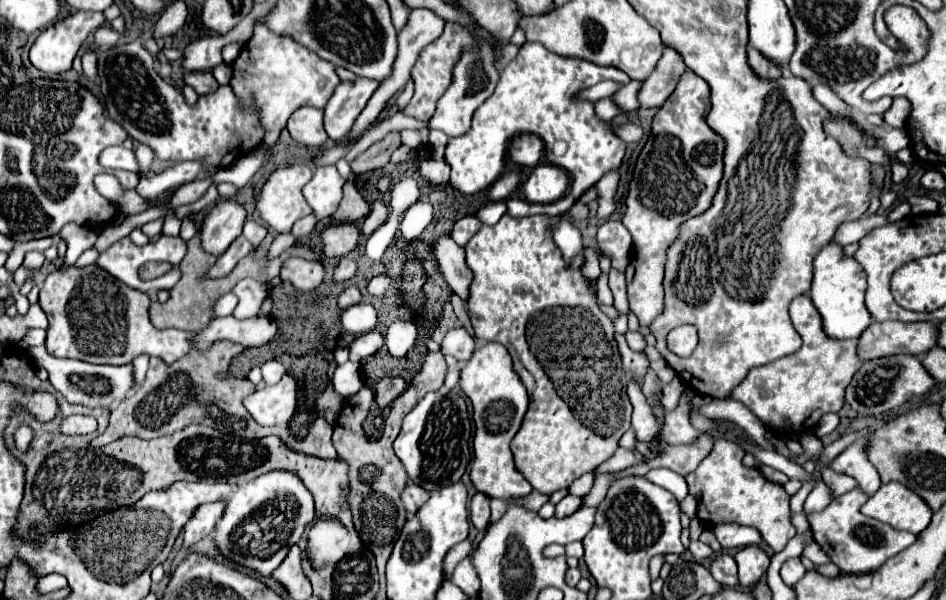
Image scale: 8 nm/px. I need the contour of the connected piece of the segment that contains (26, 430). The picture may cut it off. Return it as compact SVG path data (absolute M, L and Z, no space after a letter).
M27 425L20 426L15 432L14 439L16 447L21 452L29 449L30 443L34 437L32 429Z

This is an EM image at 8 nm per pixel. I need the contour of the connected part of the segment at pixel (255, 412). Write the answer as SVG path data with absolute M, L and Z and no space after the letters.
M284 374L278 384L264 386L250 394L244 406L262 426L286 424L298 408L298 382L292 374Z

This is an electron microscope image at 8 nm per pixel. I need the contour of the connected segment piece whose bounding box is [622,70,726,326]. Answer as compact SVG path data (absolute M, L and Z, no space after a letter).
M688 70L682 78L680 78L680 82L678 82L678 88L672 92L672 96L664 102L664 106L658 110L658 114L654 116L654 122L652 122L652 134L648 136L648 140L646 140L646 146L644 146L644 150L642 150L642 154L638 156L638 162L636 162L636 170L634 170L634 176L632 176L632 182L630 182L630 190L628 190L628 196L626 196L626 214L624 214L624 218L622 218L622 222L626 224L626 228L628 228L628 232L632 234L632 240L633 240L633 246L634 246L634 252L633 252L633 257L634 257L634 264L629 264L629 265L634 265L634 276L630 278L628 276L628 286L626 287L627 289L627 297L628 297L628 303L629 303L629 308L638 316L638 320L640 320L640 326L650 326L652 324L652 320L656 318L656 316L660 316L662 312L664 312L664 288L662 288L662 278L664 278L664 264L666 264L666 252L668 252L668 248L670 248L670 244L674 244L676 240L678 240L678 236L680 236L680 226L686 222L686 220L690 220L690 218L694 218L694 216L700 216L700 214L704 214L710 206L712 206L712 200L714 200L714 194L716 194L716 190L718 190L718 184L720 184L720 180L722 180L722 174L724 174L724 138L720 136L720 134L716 134L708 124L706 124L706 114L708 114L708 108L710 108L710 90L708 90L708 84L706 84L706 80L704 78L700 78L696 72L692 72L692 70Z

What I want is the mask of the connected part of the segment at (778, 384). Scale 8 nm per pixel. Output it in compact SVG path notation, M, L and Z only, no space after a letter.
M808 296L792 300L790 318L802 336L802 348L792 356L754 368L730 396L746 404L778 436L796 436L812 430L822 414L838 412L844 404L846 386L864 364L858 356L858 340L828 340L828 336L820 332L820 316L816 316L816 308L812 308Z

